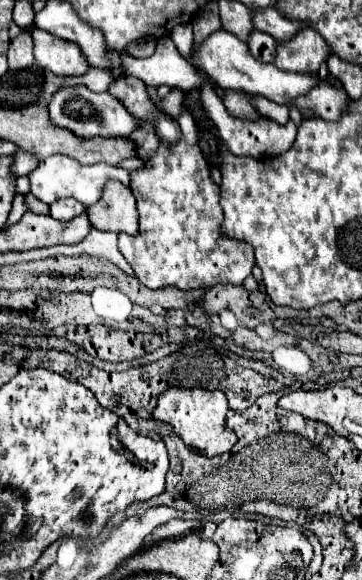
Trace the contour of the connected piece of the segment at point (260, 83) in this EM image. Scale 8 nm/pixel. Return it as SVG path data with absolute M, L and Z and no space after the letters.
M218 30L210 34L198 46L192 42L192 66L204 70L222 90L242 90L246 94L264 94L268 100L284 106L290 106L298 96L306 96L314 86L320 84L318 74L312 76L312 74L300 74L300 72L284 72L284 70L278 70L274 64L266 64L254 58L248 46L226 30Z

